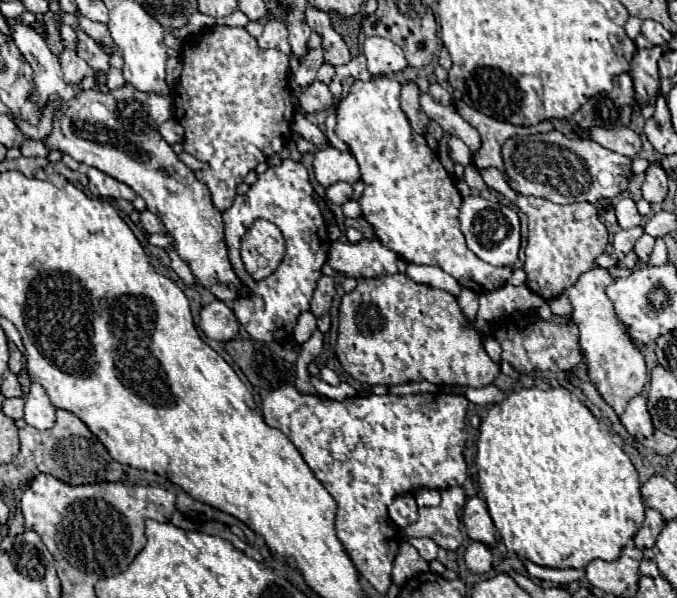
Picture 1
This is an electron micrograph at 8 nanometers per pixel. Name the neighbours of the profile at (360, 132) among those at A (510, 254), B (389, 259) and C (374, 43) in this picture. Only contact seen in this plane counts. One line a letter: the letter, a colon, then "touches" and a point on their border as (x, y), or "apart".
A: touches (478, 256)
B: touches (392, 250)
C: touches (383, 74)

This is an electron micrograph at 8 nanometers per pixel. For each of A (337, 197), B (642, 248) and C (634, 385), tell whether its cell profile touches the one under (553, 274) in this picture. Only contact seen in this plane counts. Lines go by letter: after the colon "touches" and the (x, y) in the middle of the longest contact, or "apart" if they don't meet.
A: apart
B: apart
C: touches (578, 276)

